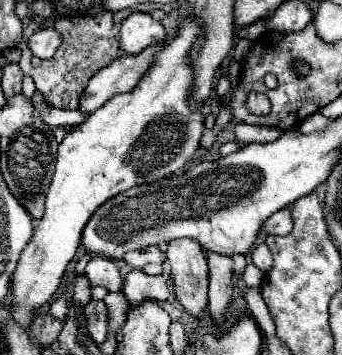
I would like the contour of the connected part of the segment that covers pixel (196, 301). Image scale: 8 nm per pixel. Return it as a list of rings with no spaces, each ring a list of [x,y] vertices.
[[[179,238],[171,240],[167,248],[167,260],[171,264],[173,290],[181,306],[195,318],[207,310],[209,266],[207,254],[197,240]]]

